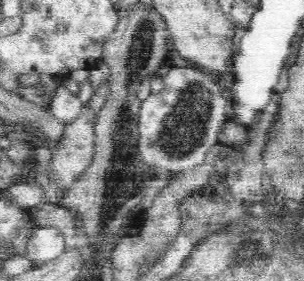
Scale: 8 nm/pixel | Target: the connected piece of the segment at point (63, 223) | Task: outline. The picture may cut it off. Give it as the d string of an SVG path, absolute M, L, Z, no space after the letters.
M43 201L35 206L34 224L38 227L52 226L60 230L66 241L64 245L68 251L71 248L88 247L89 239L86 234L77 237L74 224L76 214L64 205Z

